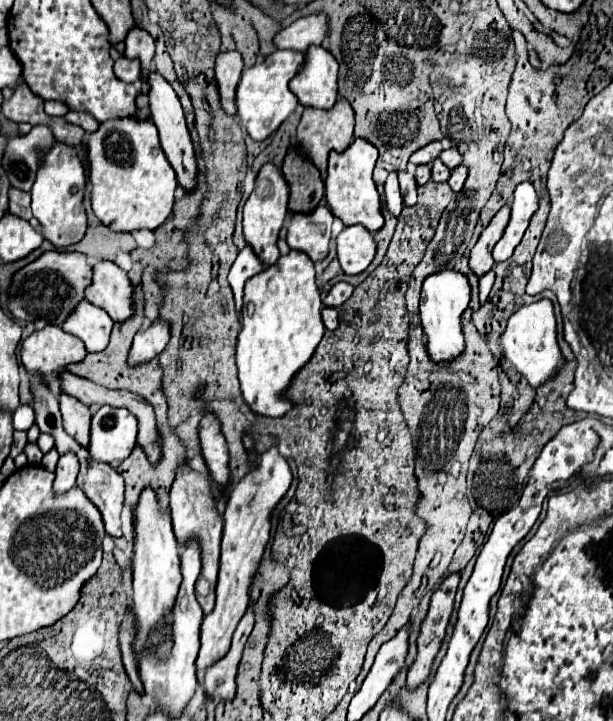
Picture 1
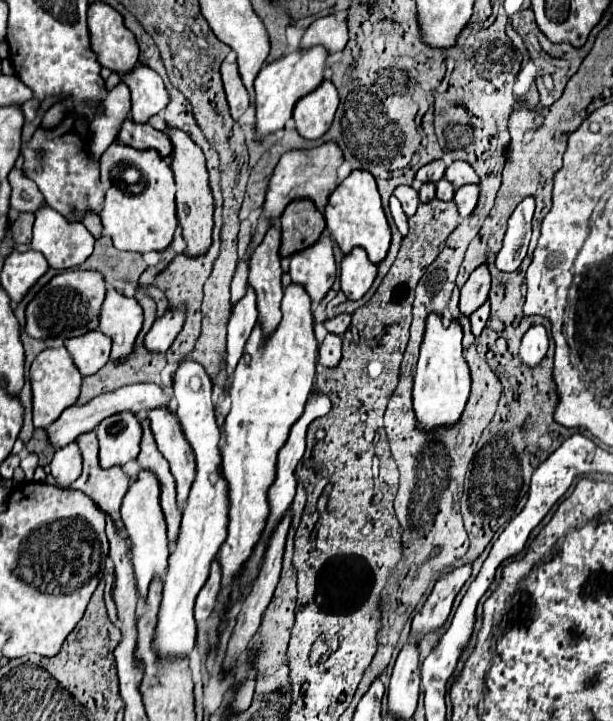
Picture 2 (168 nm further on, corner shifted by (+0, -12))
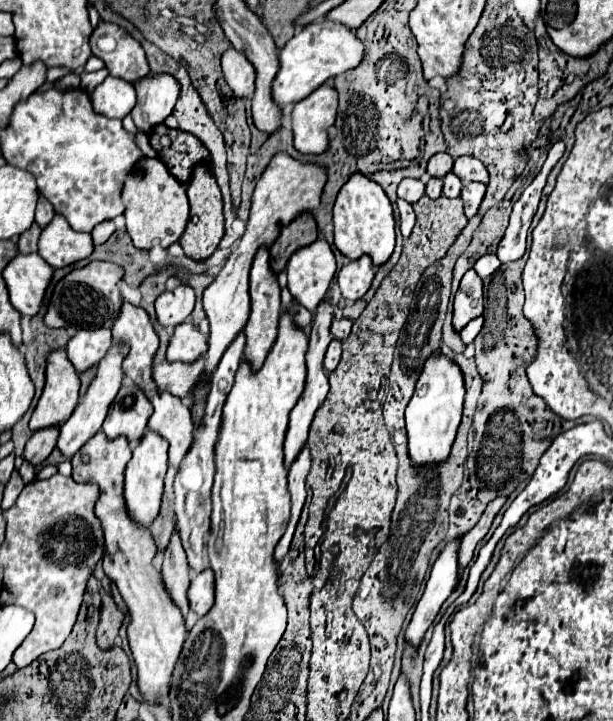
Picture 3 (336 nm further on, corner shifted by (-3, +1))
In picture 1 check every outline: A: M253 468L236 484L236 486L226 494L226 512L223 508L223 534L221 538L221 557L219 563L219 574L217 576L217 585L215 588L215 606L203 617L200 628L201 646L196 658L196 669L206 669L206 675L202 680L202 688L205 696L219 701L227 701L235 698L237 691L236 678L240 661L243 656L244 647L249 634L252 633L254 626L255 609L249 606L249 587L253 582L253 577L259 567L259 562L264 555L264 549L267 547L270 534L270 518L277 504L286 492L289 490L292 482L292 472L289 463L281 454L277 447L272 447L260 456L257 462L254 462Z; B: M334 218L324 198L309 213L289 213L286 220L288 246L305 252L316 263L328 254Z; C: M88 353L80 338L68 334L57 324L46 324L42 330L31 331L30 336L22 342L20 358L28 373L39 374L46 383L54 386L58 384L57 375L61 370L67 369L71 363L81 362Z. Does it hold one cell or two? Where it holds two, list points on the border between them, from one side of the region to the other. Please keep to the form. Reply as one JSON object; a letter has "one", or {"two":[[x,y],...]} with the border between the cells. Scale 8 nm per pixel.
{"A":{"two":[[249,607],[245,610],[233,631],[230,638],[230,647],[225,656],[206,669]]},"B":"one","C":"one"}

